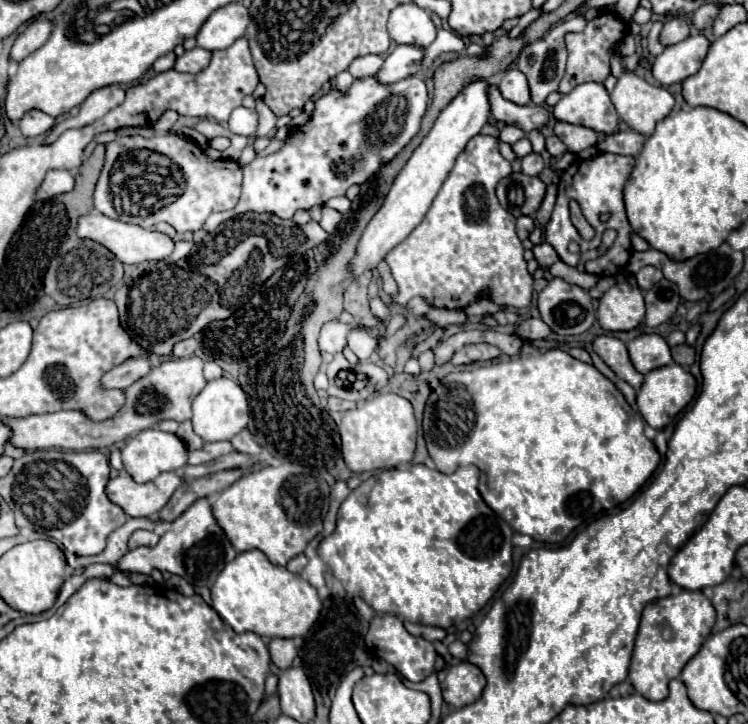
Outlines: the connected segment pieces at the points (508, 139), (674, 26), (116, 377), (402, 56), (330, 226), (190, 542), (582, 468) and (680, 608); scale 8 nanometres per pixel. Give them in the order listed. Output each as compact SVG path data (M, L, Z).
M504 126L502 130L500 130L500 140L502 142L506 142L506 144L514 144L514 142L518 142L520 138L524 138L526 134L520 130L520 128L516 128L516 126Z
M672 18L664 24L664 28L660 32L660 42L664 46L672 46L672 44L678 44L684 38L688 38L688 34L690 34L690 26L682 18Z
M148 356L128 358L128 360L122 362L120 366L112 368L112 370L108 370L108 374L104 374L102 386L104 386L104 390L124 390L124 388L128 388L132 382L136 382L138 378L146 376L148 370L150 370Z
M396 46L384 58L382 68L374 74L380 84L394 84L406 76L412 76L420 70L420 60L424 56L424 48L418 46Z
M324 208L322 212L322 220L320 220L320 226L328 232L328 234L334 234L338 224L342 220L342 214L338 210L332 210L332 208Z
M198 498L182 516L178 516L170 528L160 536L158 544L154 548L140 546L136 550L130 550L122 556L122 560L116 564L124 574L140 572L150 574L152 568L158 568L160 572L178 574L184 580L188 580L192 586L212 586L218 572L236 556L234 546L230 544L224 530L218 526L216 518L212 516L210 498Z
M554 348L538 356L516 356L504 362L494 362L476 370L468 372L452 372L440 380L442 392L432 392L426 410L424 410L424 438L428 444L430 458L434 460L436 468L444 474L452 474L458 466L470 466L474 464L480 470L480 494L484 502L500 516L504 518L516 532L526 534L538 542L564 542L576 528L590 524L602 510L612 510L626 502L638 488L652 476L656 466L660 464L660 452L656 450L654 442L644 436L644 418L640 412L632 410L632 406L624 400L620 390L592 364L580 362L572 358L568 352Z
M682 590L676 596L646 604L628 674L634 690L648 700L664 700L668 696L668 682L672 678L678 678L684 664L700 650L702 642L714 626L714 620L714 606L700 590Z

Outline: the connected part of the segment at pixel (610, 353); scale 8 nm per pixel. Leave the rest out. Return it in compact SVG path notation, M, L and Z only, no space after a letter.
M598 336L594 342L592 342L592 348L594 352L612 368L612 372L626 380L630 386L634 386L636 390L642 386L644 382L644 376L632 366L630 358L628 358L628 350L626 350L626 344L614 336Z

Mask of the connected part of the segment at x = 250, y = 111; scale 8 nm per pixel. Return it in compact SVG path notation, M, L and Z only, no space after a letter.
M238 106L238 108L232 112L228 124L230 124L232 134L252 136L252 134L256 132L256 128L258 128L258 114L256 114L254 108Z

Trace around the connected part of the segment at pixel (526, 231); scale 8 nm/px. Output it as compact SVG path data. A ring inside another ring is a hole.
M520 216L516 226L518 226L518 236L520 236L520 240L526 240L535 228L535 223L530 216Z

